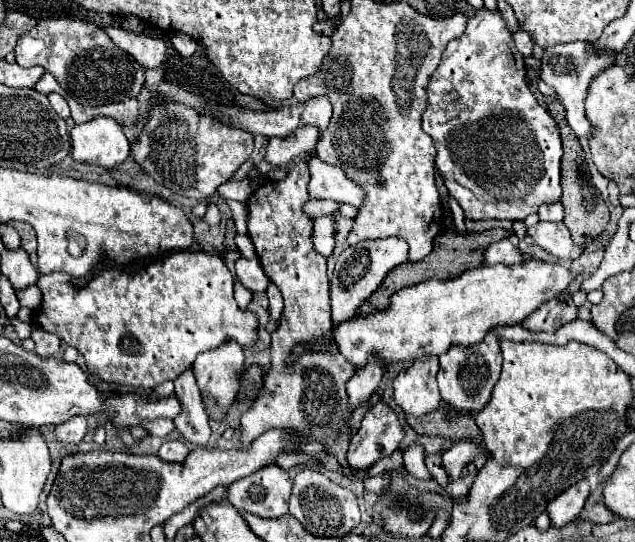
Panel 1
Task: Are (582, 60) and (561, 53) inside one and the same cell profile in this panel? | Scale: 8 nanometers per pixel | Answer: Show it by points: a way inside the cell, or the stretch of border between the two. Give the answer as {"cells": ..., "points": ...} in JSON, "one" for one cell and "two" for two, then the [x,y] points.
{"cells":"one","points":[[574,48]]}

